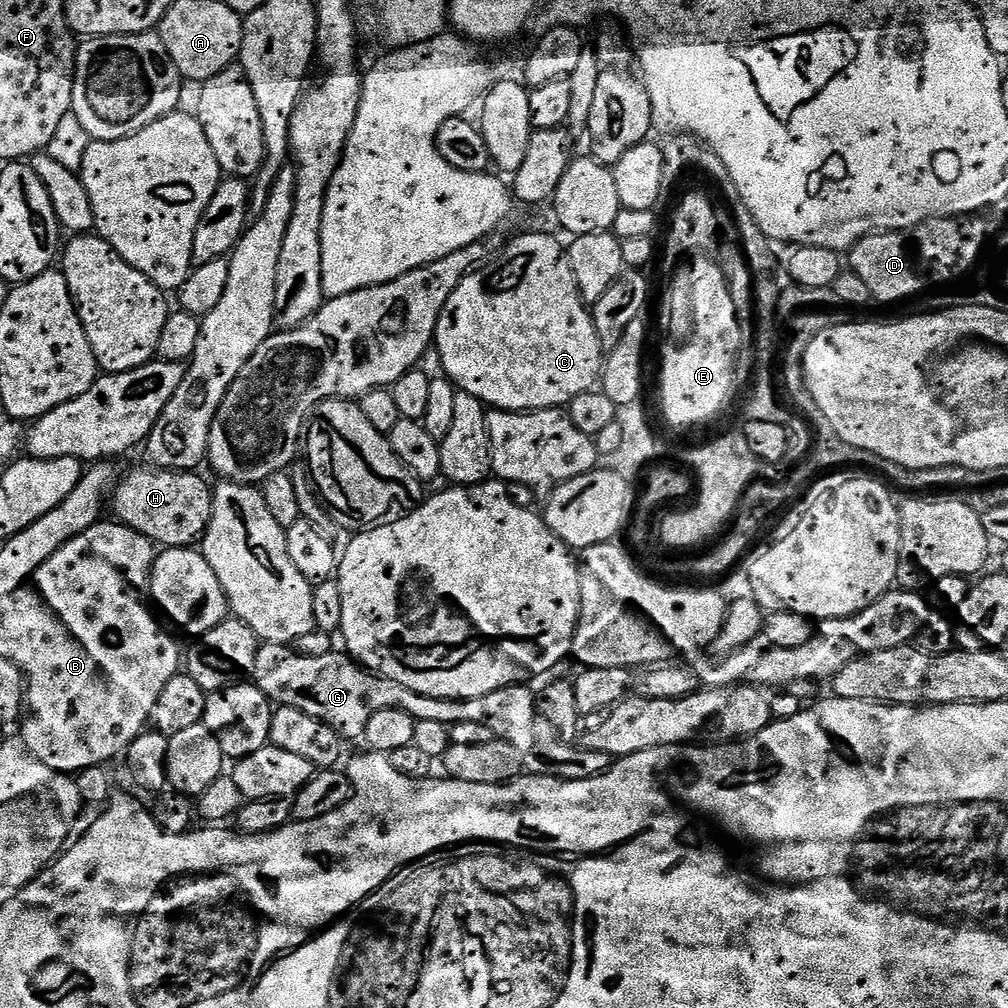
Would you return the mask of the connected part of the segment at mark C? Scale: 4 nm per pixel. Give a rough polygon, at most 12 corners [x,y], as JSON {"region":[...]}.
{"region":[[516,236],[446,298],[443,375],[563,409],[606,353],[565,249]]}

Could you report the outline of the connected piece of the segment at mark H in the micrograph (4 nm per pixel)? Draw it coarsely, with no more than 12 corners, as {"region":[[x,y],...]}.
{"region":[[143,467],[115,485],[115,519],[161,549],[195,545],[213,485]]}

